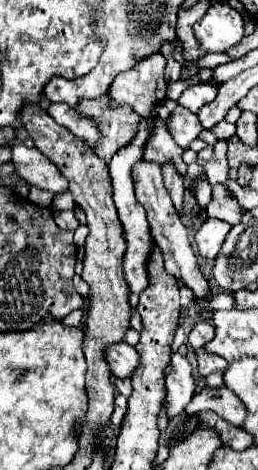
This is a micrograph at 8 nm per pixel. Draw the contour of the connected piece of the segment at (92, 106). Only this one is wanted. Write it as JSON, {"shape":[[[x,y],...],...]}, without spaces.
{"shape":[[[108,93],[98,99],[78,101],[76,111],[86,117],[92,117],[98,123],[102,139],[98,141],[94,153],[106,163],[120,147],[124,147],[136,135],[138,113],[134,113],[134,109],[126,105],[122,105],[120,109],[112,107],[112,101],[108,101]]]}

